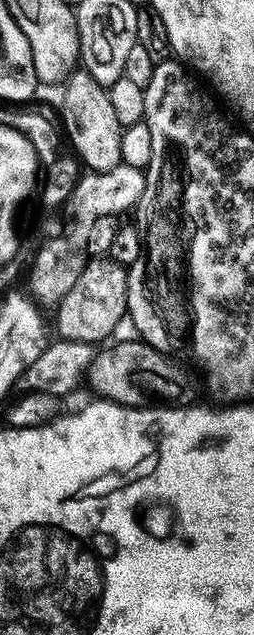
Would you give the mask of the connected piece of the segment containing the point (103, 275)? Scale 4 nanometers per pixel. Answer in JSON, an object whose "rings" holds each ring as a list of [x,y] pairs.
{"rings":[[[98,257],[91,258],[77,278],[76,285],[58,302],[57,334],[61,338],[102,345],[111,338],[109,335],[121,325],[122,319],[124,323],[127,318],[126,306],[128,289],[132,286],[131,276],[126,276],[125,269],[118,263],[102,262],[106,261]]]}

